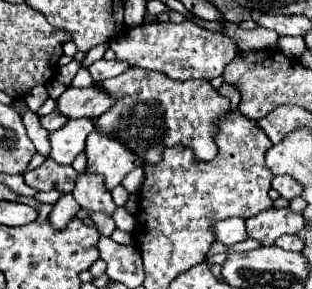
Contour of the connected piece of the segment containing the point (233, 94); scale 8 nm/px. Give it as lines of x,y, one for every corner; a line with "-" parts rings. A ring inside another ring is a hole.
223,84
221,88
219,88
221,92
223,92
223,96
227,96
229,100
231,100
231,108
237,108
239,106
239,100
241,100
241,92
235,88
235,86
231,86
231,84

